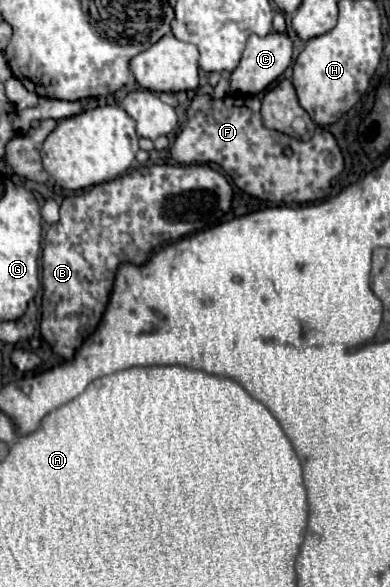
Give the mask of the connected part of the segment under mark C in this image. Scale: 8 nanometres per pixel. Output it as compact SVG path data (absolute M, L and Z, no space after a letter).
M270 33L266 37L250 35L248 43L246 43L246 49L242 53L240 65L230 75L230 93L258 95L272 81L276 81L286 71L286 67L290 63L292 63L292 41L288 39L288 35L280 35L280 33Z

